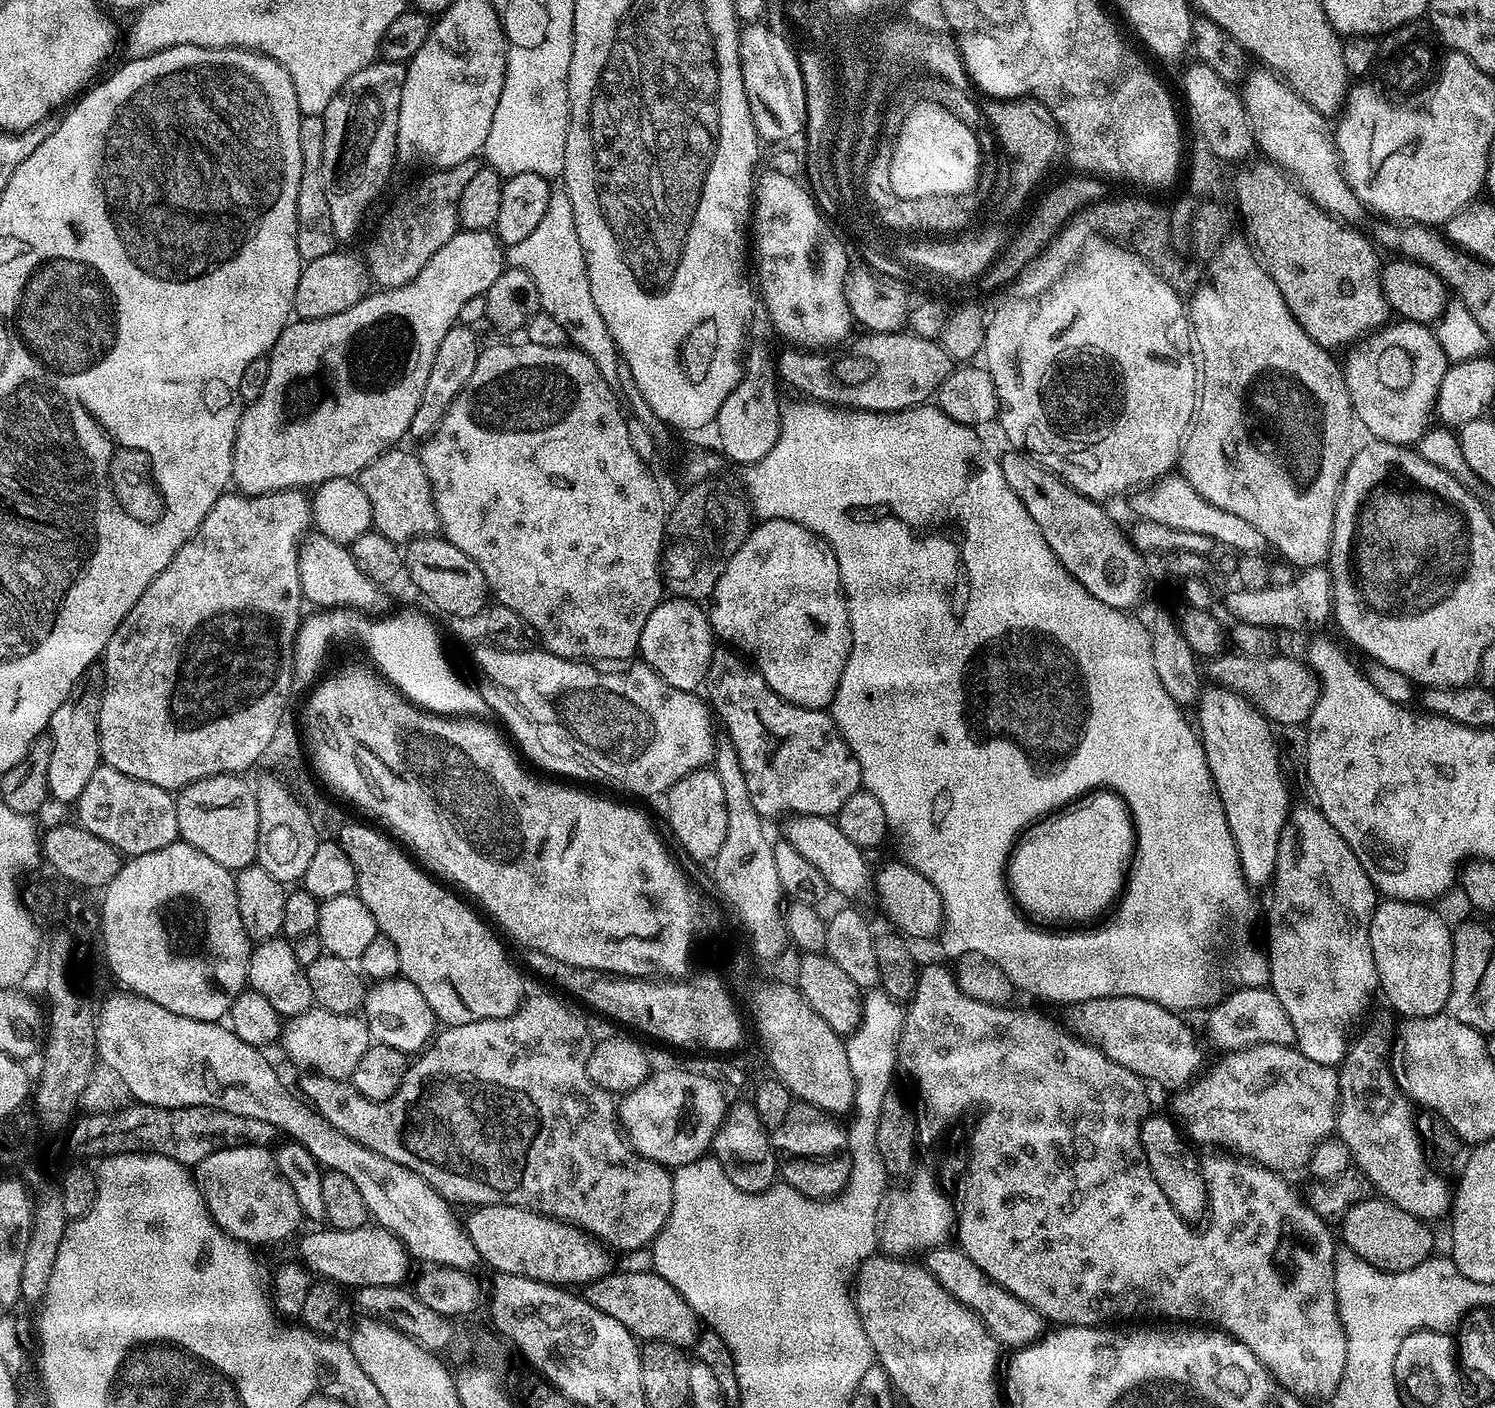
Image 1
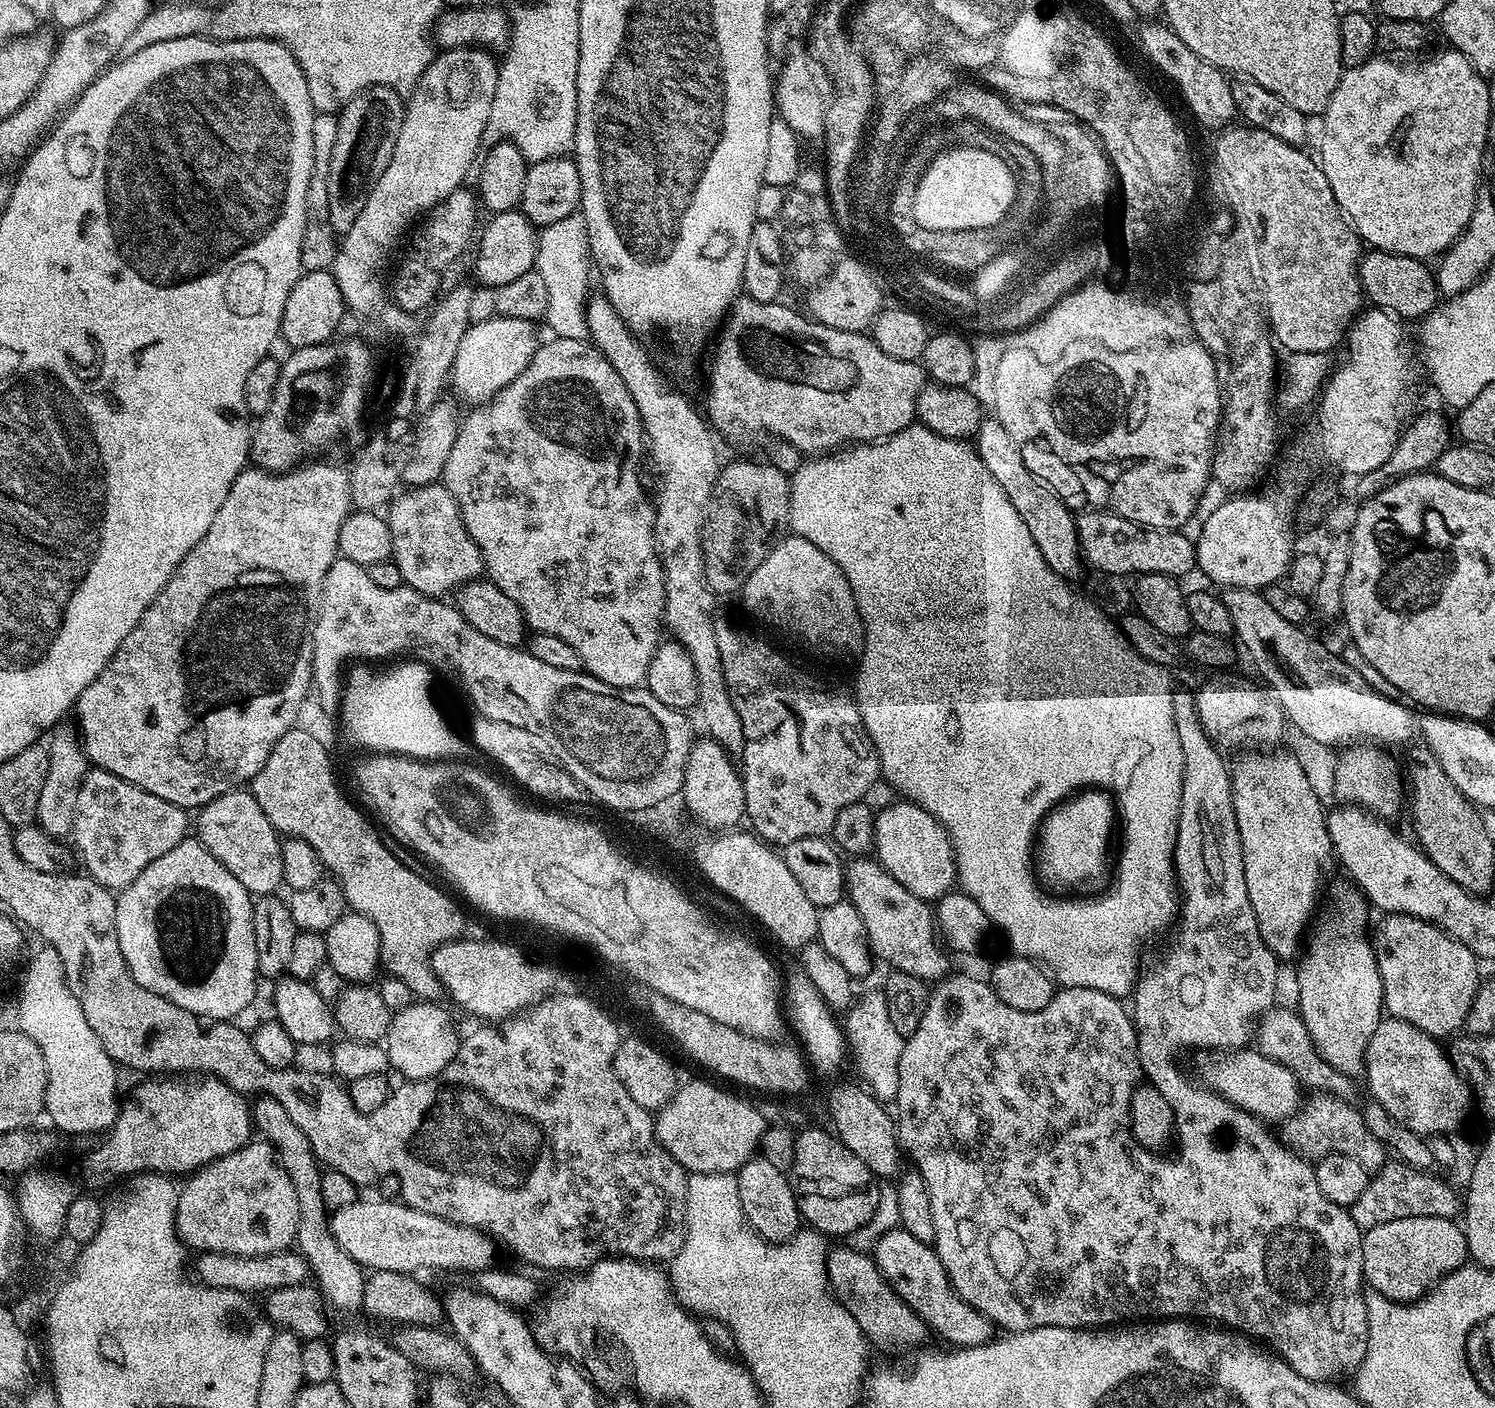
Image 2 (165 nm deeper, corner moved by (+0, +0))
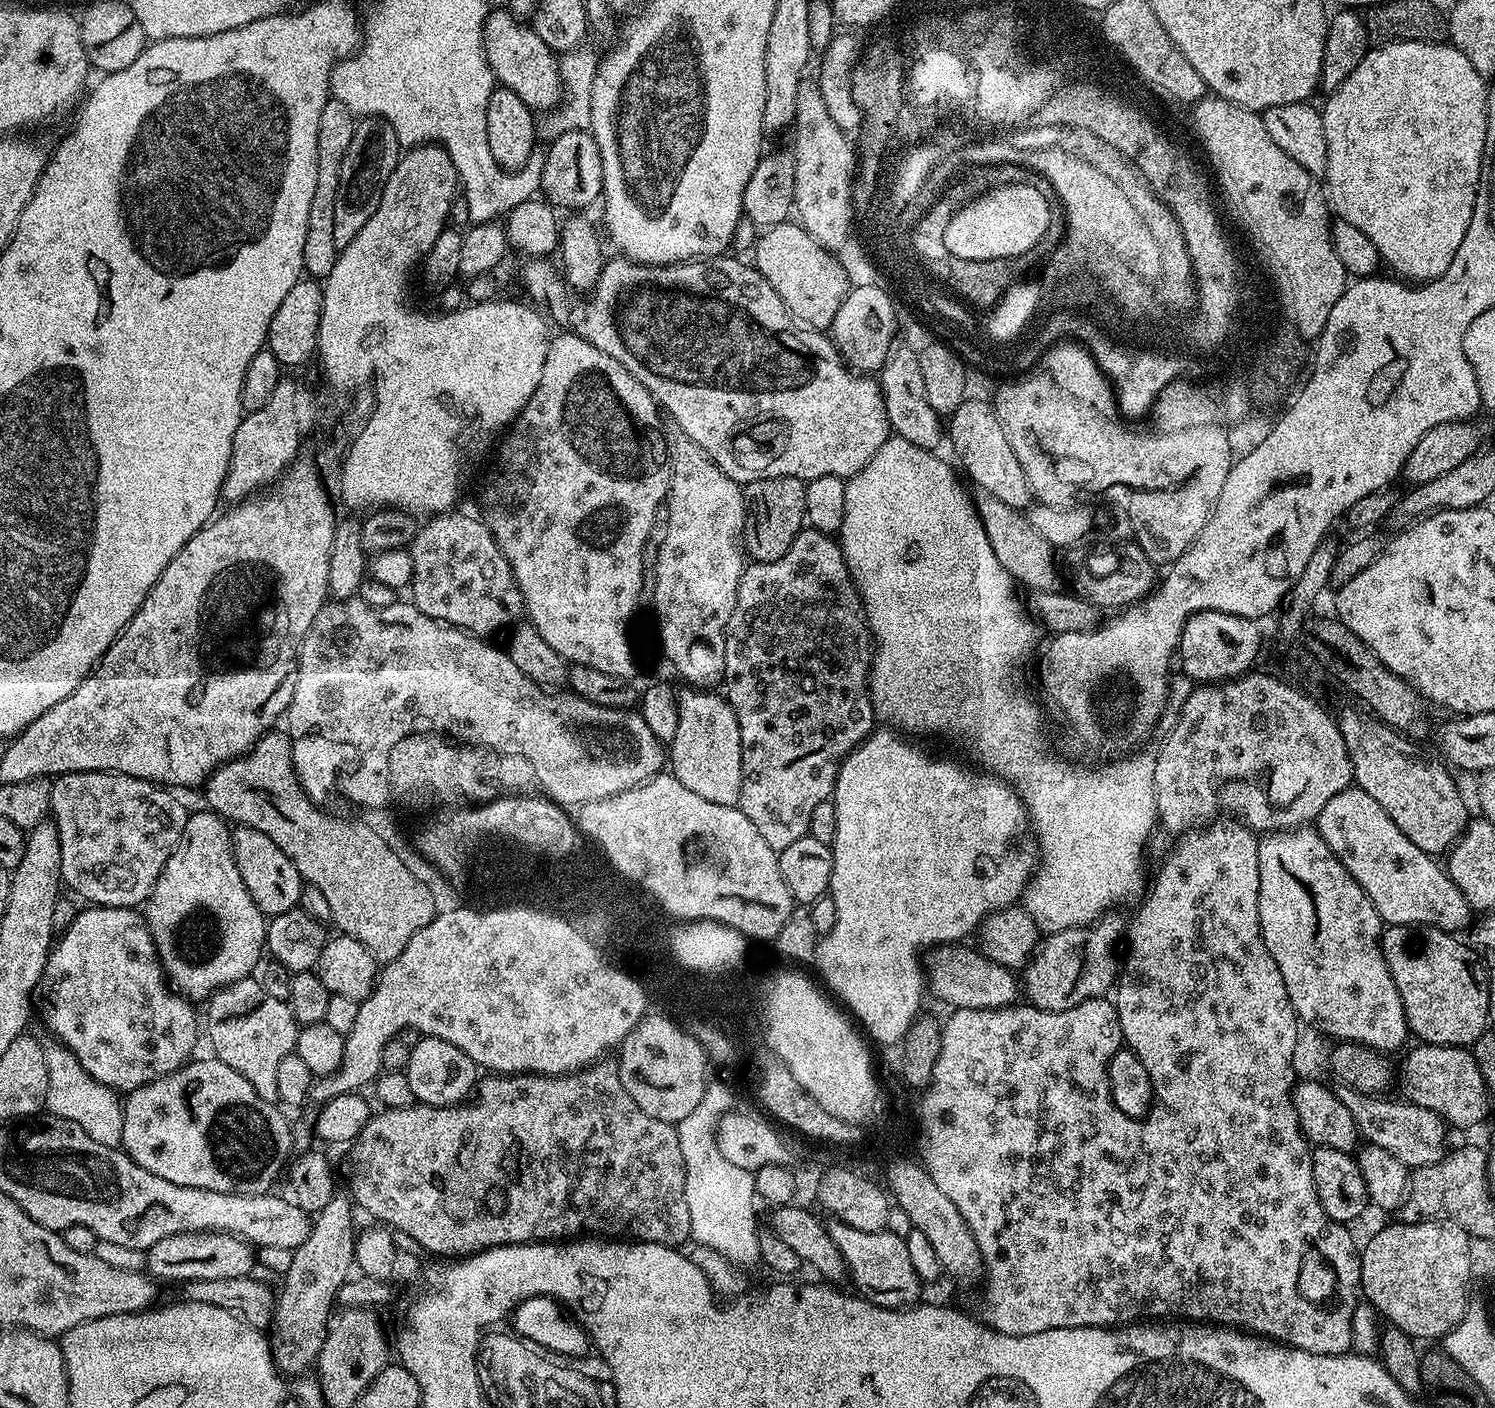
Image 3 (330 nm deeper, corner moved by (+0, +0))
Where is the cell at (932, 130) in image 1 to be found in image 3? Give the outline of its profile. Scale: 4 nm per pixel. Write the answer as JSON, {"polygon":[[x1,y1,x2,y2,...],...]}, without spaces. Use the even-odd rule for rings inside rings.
{"polygon":[[1010,184,982,193,956,213,946,243,964,260,1024,258,1054,224,1052,208,1034,188]]}

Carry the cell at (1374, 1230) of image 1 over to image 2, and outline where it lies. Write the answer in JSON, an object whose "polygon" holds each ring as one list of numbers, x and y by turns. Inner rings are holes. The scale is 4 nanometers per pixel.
{"polygon":[[1394,1218,1363,1233,1362,1262,1367,1287,1397,1304,1420,1299,1443,1276,1469,1259,1464,1229,1455,1219]]}

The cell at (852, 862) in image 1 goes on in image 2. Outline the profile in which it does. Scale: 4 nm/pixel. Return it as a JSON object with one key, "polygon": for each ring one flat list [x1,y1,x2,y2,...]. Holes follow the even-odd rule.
{"polygon":[[856,858,846,868,846,896,862,914,868,943,877,961,889,969,914,974,926,982,939,982,949,975,945,949,938,939,934,908,902,886,875,858],[937,940,937,941,936,941],[941,948,941,949,940,949],[944,951,944,952,943,952]]}

